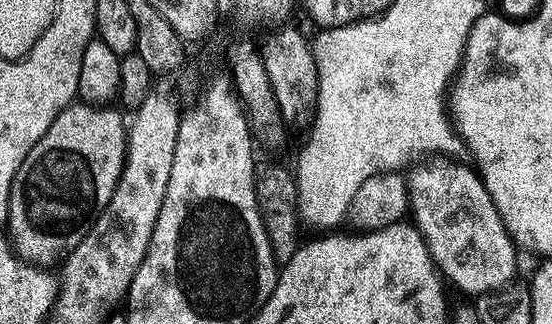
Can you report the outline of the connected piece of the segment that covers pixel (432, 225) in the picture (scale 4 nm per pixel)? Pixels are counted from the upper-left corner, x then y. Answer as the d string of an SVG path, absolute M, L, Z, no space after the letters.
M449 159L434 161L434 165L414 168L409 177L411 217L429 244L434 265L452 288L454 285L465 293L484 295L504 290L517 273L519 249L481 182L481 174L473 167L452 165Z

